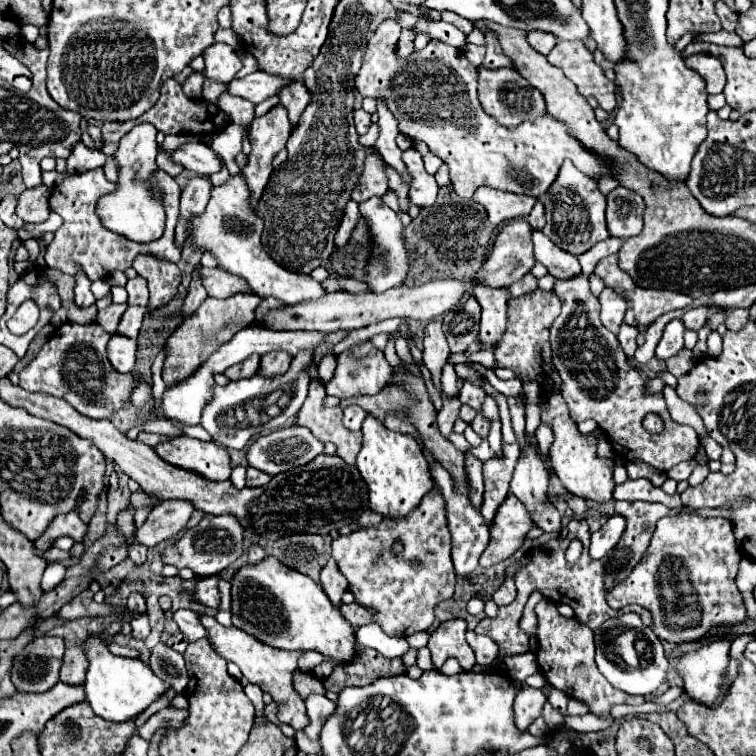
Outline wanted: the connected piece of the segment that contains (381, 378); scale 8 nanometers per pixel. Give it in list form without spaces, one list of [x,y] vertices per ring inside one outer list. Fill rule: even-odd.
[[[365,340],[359,346],[351,346],[349,350],[344,351],[338,356],[337,367],[335,370],[335,378],[331,380],[331,384],[327,384],[327,394],[337,396],[341,400],[345,398],[355,398],[355,396],[363,396],[363,394],[379,394],[387,384],[395,382],[395,368],[387,364],[383,350],[377,350],[373,346],[371,340]]]

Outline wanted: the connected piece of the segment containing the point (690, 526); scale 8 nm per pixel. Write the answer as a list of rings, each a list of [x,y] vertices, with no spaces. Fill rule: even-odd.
[[[675,514],[657,522],[651,546],[633,572],[607,590],[607,604],[611,608],[623,608],[627,604],[639,604],[653,614],[651,630],[663,642],[697,642],[711,628],[739,626],[747,614],[741,592],[737,590],[735,576],[743,554],[739,552],[733,536],[733,526],[725,518],[703,518],[697,514]]]

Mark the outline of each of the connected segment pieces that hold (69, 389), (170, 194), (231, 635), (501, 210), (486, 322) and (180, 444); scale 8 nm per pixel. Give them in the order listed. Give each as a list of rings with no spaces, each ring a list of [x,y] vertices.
[[[67,322],[61,328],[55,330],[55,334],[43,344],[43,348],[37,352],[37,356],[19,372],[19,386],[27,392],[43,392],[43,394],[51,394],[55,398],[63,398],[67,400],[77,412],[81,412],[83,416],[89,418],[111,418],[121,406],[123,402],[129,398],[129,390],[131,390],[131,374],[121,374],[117,372],[111,362],[107,360],[105,354],[105,346],[111,340],[111,334],[107,334],[97,322],[95,324],[73,324]]]
[[[95,168],[95,170],[87,170],[81,174],[71,174],[67,176],[61,184],[57,184],[49,196],[49,210],[57,212],[63,218],[63,226],[55,232],[55,238],[51,244],[47,244],[47,252],[45,252],[45,260],[49,266],[59,268],[71,276],[75,276],[77,272],[83,272],[91,282],[97,278],[105,278],[105,274],[111,274],[115,270],[125,272],[127,268],[131,268],[133,258],[139,254],[147,254],[153,258],[171,261],[177,264],[181,258],[181,251],[175,244],[175,227],[179,219],[179,186],[177,182],[163,170],[157,170],[153,174],[153,182],[157,188],[163,190],[163,206],[167,212],[167,226],[165,226],[165,234],[149,244],[137,244],[137,242],[129,242],[127,238],[119,238],[119,234],[113,234],[111,230],[103,230],[101,220],[95,214],[95,204],[103,194],[109,194],[115,190],[115,184],[111,184],[105,174],[103,168]]]
[[[199,616],[201,624],[205,626],[205,630],[209,632],[209,642],[213,646],[213,650],[223,656],[225,660],[235,662],[243,676],[251,682],[251,684],[259,684],[259,688],[267,694],[273,696],[273,702],[277,702],[277,718],[289,726],[293,726],[295,730],[301,730],[303,726],[307,726],[307,712],[305,712],[305,704],[303,700],[299,700],[299,696],[295,694],[293,688],[293,674],[297,670],[297,658],[299,652],[289,652],[289,650],[277,650],[271,648],[263,642],[259,642],[257,638],[251,638],[249,634],[245,634],[243,630],[233,628],[225,628],[219,622],[215,622],[215,618],[211,616]]]
[[[479,188],[473,196],[473,200],[481,206],[487,208],[489,212],[489,220],[495,228],[499,228],[505,220],[513,220],[513,218],[525,218],[529,216],[529,212],[535,206],[535,198],[533,196],[521,196],[521,194],[509,194],[509,192],[501,192],[495,188]]]
[[[475,284],[473,288],[473,296],[477,298],[483,312],[479,340],[483,342],[483,348],[493,348],[507,326],[509,292],[507,288],[487,288],[481,284]]]
[[[179,436],[163,442],[155,452],[169,464],[191,470],[207,480],[223,482],[231,476],[231,458],[225,448],[215,442],[201,442],[189,436]]]

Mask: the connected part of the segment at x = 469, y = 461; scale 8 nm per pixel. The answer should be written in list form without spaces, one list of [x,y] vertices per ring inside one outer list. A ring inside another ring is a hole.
[[[465,454],[465,468],[469,478],[469,488],[471,488],[469,500],[475,508],[479,508],[483,502],[483,464],[475,456]]]

